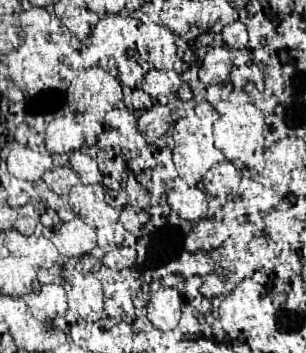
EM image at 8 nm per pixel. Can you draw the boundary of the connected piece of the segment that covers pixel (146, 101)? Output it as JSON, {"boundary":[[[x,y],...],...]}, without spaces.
{"boundary":[[[141,88],[131,91],[134,94],[135,109],[144,110],[149,109],[152,105],[158,103],[158,99],[146,94]]]}

